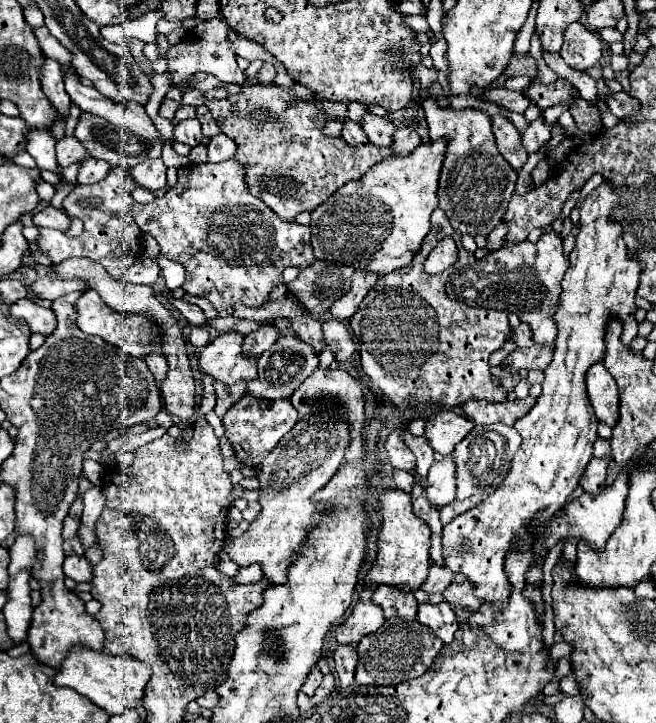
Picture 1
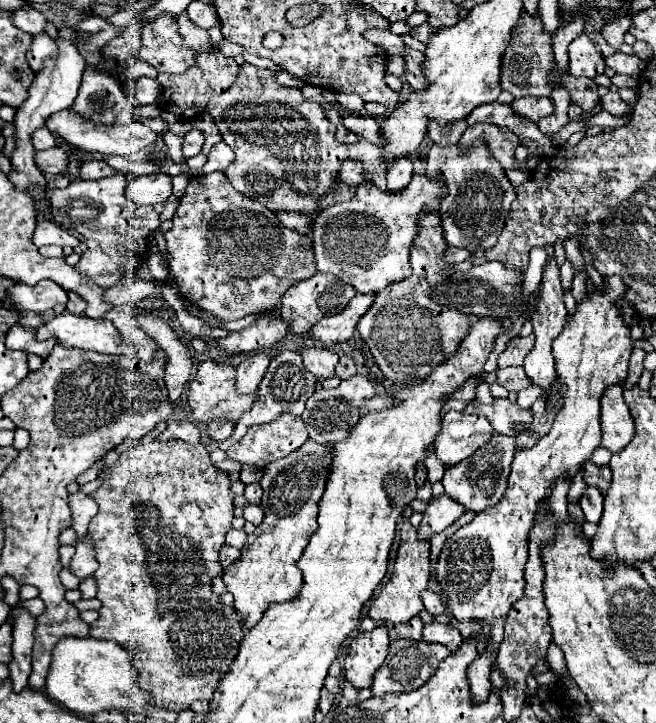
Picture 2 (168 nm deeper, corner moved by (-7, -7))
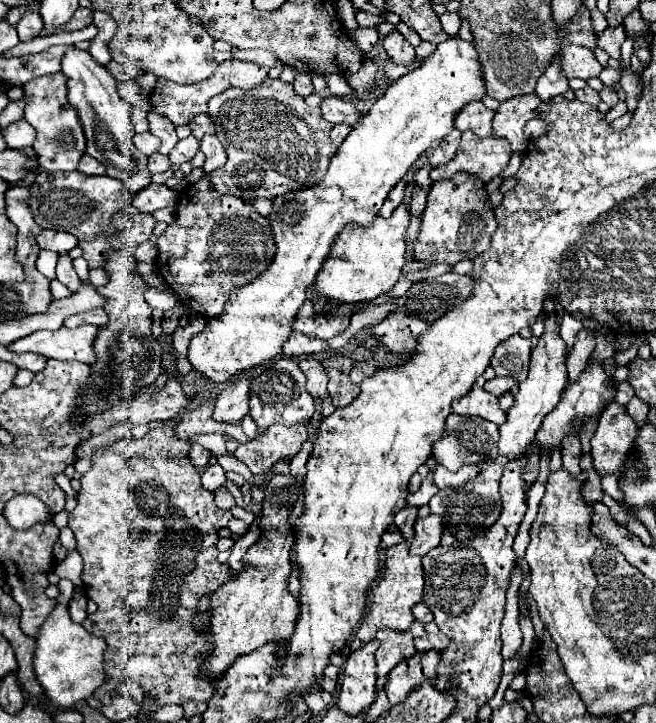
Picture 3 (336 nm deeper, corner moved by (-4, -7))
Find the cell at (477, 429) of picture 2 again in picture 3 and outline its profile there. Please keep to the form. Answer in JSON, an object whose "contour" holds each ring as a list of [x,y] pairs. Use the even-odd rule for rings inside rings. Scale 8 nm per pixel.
{"contour":[[[451,414],[445,422],[445,436],[433,444],[433,458],[437,464],[445,466],[451,472],[457,472],[465,464],[481,464],[487,460],[497,458],[497,442],[499,442],[499,428],[493,422],[471,418],[471,416],[459,416]]]}

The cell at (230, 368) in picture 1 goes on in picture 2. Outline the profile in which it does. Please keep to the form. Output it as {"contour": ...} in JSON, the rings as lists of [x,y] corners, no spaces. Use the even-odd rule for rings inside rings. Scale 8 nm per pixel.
{"contour":[[[212,358],[204,360],[198,366],[196,378],[190,384],[190,392],[188,392],[188,402],[190,402],[190,406],[194,410],[194,418],[198,422],[210,422],[220,416],[232,416],[232,420],[238,420],[242,412],[252,408],[254,400],[256,400],[256,394],[238,394],[236,368],[228,362],[218,362]]]}

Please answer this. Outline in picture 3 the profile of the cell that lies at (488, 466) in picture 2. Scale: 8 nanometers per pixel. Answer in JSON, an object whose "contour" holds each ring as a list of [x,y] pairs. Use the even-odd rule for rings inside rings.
{"contour":[[[435,464],[435,468],[433,468],[433,484],[439,490],[457,488],[465,480],[469,480],[469,476],[475,476],[477,472],[479,472],[477,466],[465,466],[465,468],[459,468],[457,472],[449,472],[447,468],[441,468],[441,464]]]}

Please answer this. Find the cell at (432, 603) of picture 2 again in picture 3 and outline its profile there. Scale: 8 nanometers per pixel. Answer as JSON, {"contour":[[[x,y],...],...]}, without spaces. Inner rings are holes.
{"contour":[[[419,602],[417,606],[413,606],[413,616],[415,616],[415,620],[419,620],[423,624],[427,624],[427,622],[433,620],[433,614],[429,612],[429,606],[423,604],[423,602]]]}

